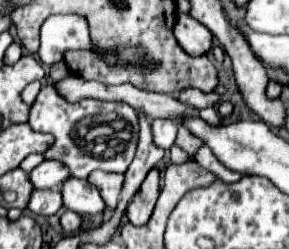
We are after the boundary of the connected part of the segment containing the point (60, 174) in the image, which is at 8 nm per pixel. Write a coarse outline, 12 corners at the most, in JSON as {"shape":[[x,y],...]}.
{"shape":[[43,160],[29,172],[33,188],[59,188],[67,166]]}

